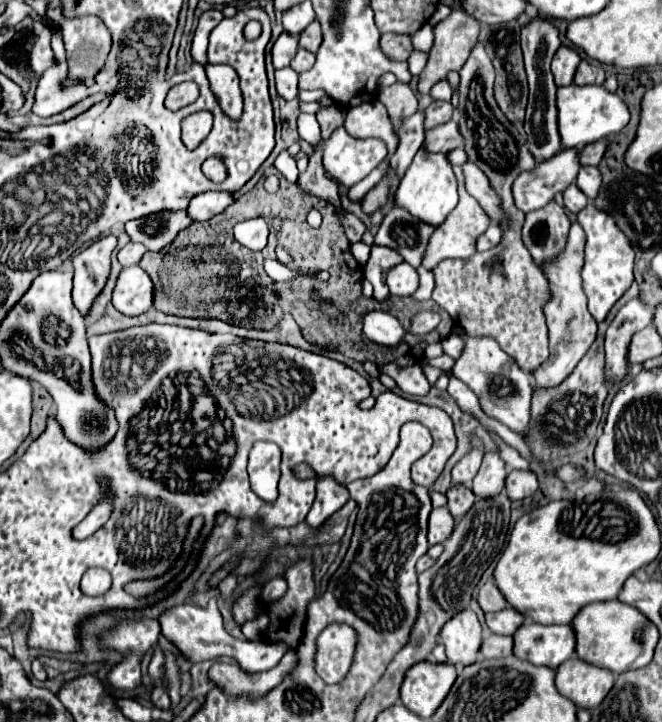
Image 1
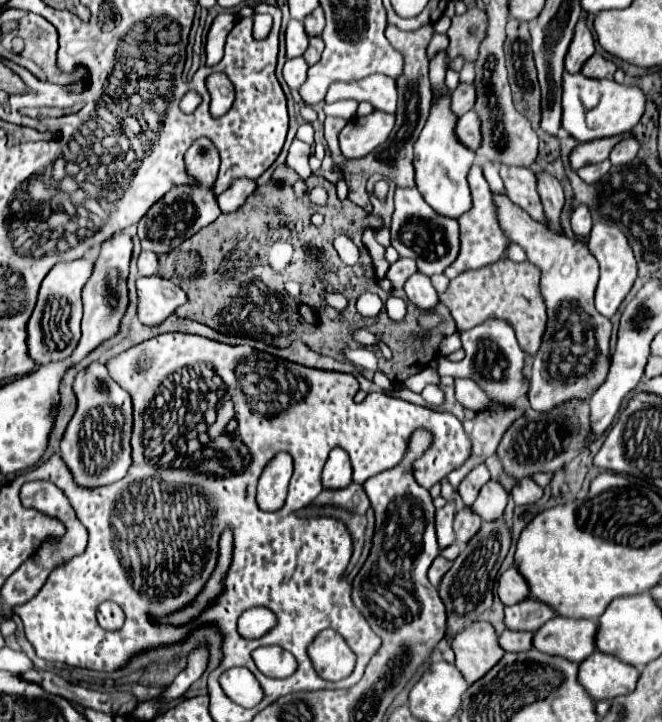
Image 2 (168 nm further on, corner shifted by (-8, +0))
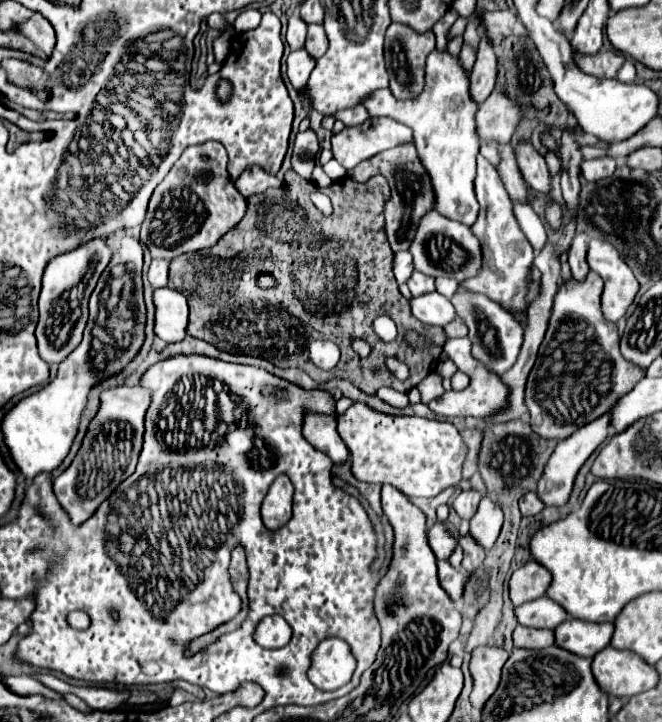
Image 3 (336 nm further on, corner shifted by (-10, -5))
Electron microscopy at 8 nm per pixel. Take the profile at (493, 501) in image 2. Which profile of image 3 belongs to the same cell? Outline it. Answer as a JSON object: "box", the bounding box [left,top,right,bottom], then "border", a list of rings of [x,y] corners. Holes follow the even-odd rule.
{"box":[468,497,502,551],"border":[[[484,497],[478,505],[476,515],[470,519],[470,531],[468,531],[470,537],[474,537],[474,541],[480,543],[480,547],[490,551],[500,535],[500,529],[502,529],[502,511],[496,503]]]}

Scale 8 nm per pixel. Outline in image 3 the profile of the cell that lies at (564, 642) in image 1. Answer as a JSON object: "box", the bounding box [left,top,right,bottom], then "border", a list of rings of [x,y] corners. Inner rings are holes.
{"box":[556,619,614,657],"border":[[[566,619],[556,629],[556,645],[574,651],[580,657],[594,657],[602,651],[614,633],[614,623],[590,623],[580,619]]]}

